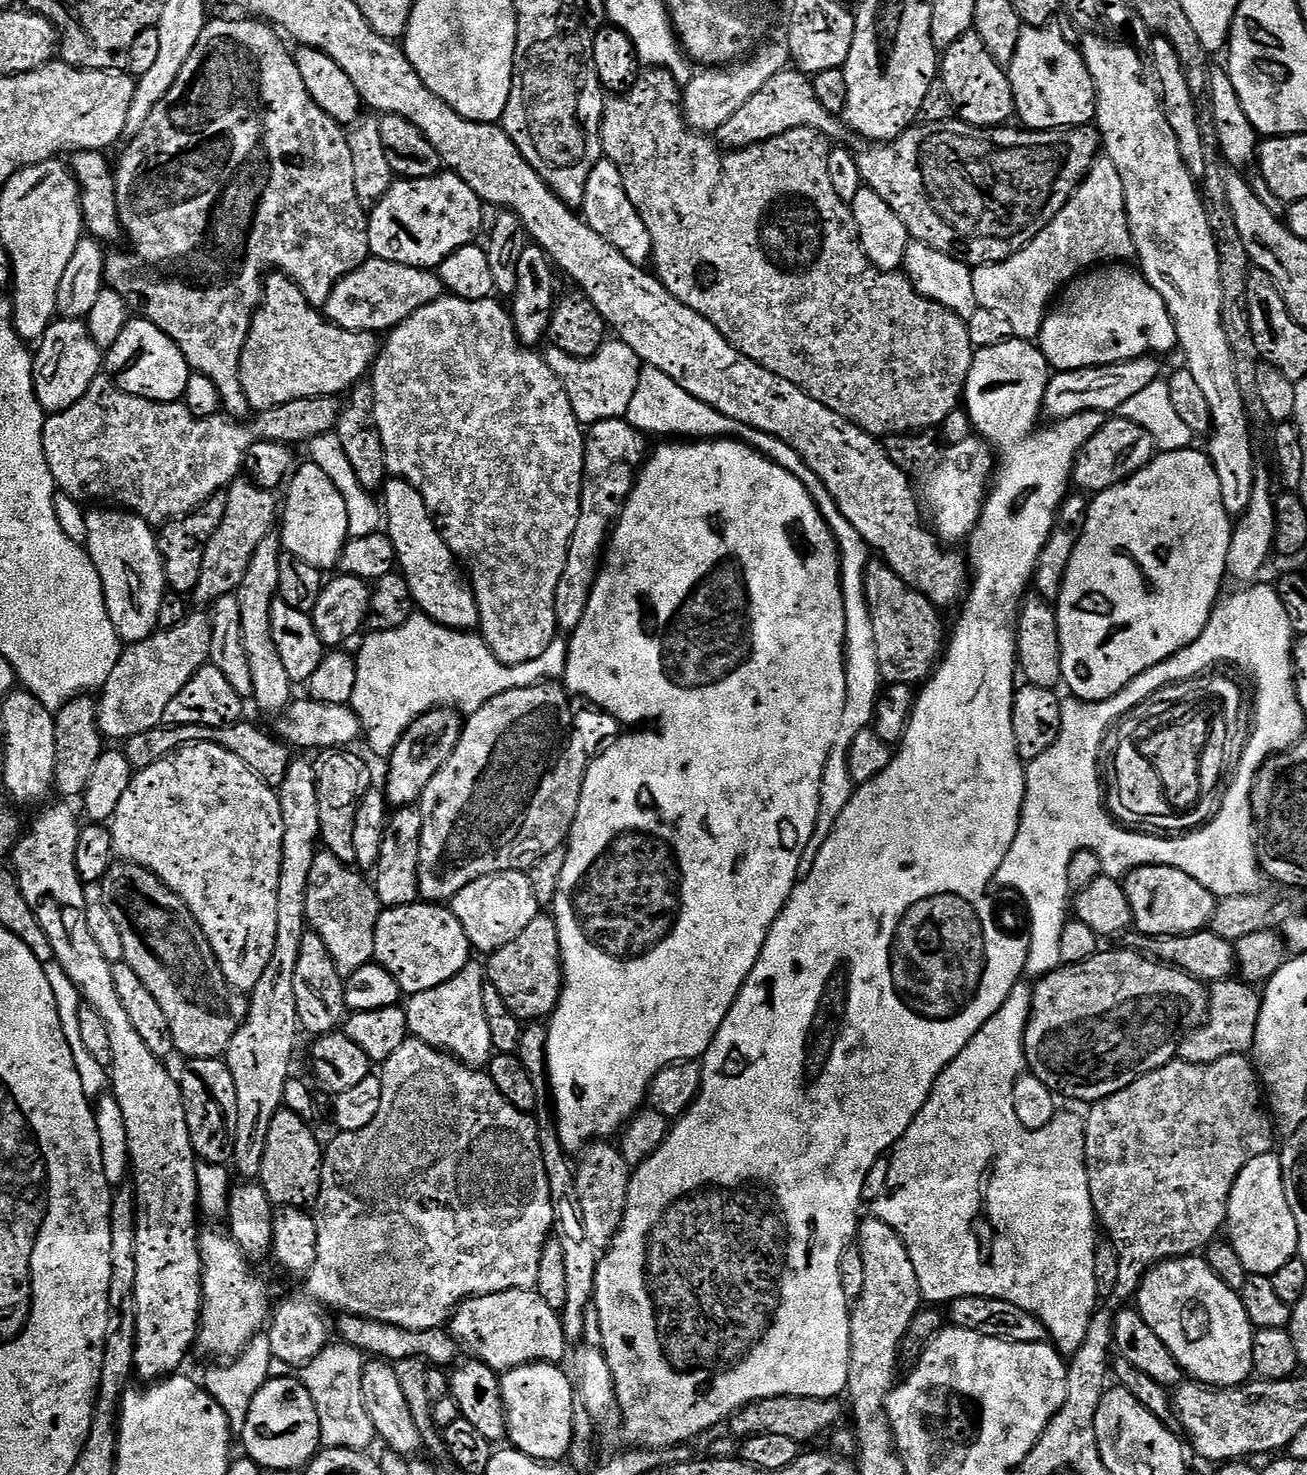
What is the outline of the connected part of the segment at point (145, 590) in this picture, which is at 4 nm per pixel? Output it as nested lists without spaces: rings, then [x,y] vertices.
[[[127,510],[116,512],[87,513],[88,539],[86,551],[100,574],[104,584],[104,596],[108,599],[108,615],[116,622],[116,627],[125,641],[139,642],[147,640],[161,627],[160,616],[166,595],[166,577],[164,558],[160,555],[157,533],[151,524],[142,517]]]

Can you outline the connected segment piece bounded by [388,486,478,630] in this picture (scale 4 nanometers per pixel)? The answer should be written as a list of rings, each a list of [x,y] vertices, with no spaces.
[[[411,486],[403,487],[394,489],[388,496],[388,528],[392,531],[388,532],[395,547],[398,564],[404,567],[402,575],[412,592],[415,605],[419,611],[420,608],[424,611],[421,613],[427,619],[435,620],[438,624],[445,624],[446,627],[457,630],[475,629],[478,624],[478,605],[476,593],[473,592],[471,583],[466,579],[456,556],[448,549],[448,544],[444,542],[443,535],[436,527],[436,521],[432,513],[428,511],[427,502],[422,494]]]

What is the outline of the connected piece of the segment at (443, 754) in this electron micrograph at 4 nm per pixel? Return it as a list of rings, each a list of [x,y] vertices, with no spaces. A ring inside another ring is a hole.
[[[439,707],[417,718],[397,742],[392,751],[386,783],[386,799],[392,806],[412,806],[424,792],[424,787],[447,762],[460,740],[460,720],[451,707]]]

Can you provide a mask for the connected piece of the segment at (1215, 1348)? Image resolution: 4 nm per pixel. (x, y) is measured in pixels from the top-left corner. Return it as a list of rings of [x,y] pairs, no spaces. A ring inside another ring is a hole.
[[[1190,1255],[1149,1268],[1140,1282],[1139,1300],[1140,1317],[1162,1338],[1193,1381],[1214,1388],[1238,1388],[1249,1383],[1255,1365],[1252,1323],[1239,1291],[1222,1282],[1207,1259]]]

